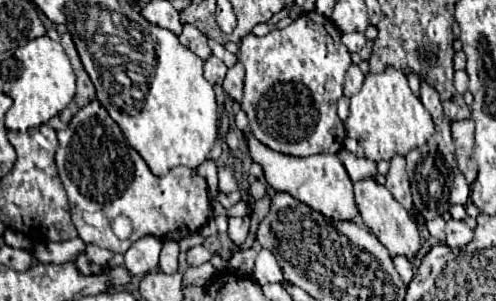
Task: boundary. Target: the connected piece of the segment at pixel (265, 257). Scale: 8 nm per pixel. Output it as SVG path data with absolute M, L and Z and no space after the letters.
M260 250L256 264L254 264L254 272L252 278L258 284L284 284L284 274L280 272L280 266L276 264L276 258L272 256L272 252L268 250Z

